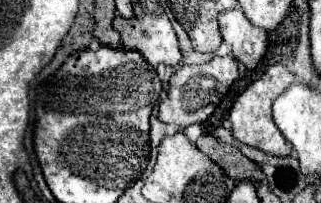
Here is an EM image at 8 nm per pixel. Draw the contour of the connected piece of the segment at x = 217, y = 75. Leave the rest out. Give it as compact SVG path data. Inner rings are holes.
M213 57L201 65L185 65L173 73L169 79L169 91L159 105L159 119L163 123L175 123L181 129L191 123L203 123L219 105L221 97L229 91L231 83L239 77L237 61L233 57Z

